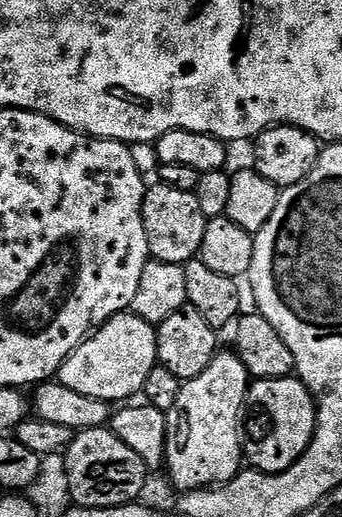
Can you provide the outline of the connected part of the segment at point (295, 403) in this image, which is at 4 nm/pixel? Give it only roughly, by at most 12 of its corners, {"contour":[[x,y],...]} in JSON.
{"contour":[[294,375],[252,379],[241,439],[256,472],[293,467],[317,409]]}

